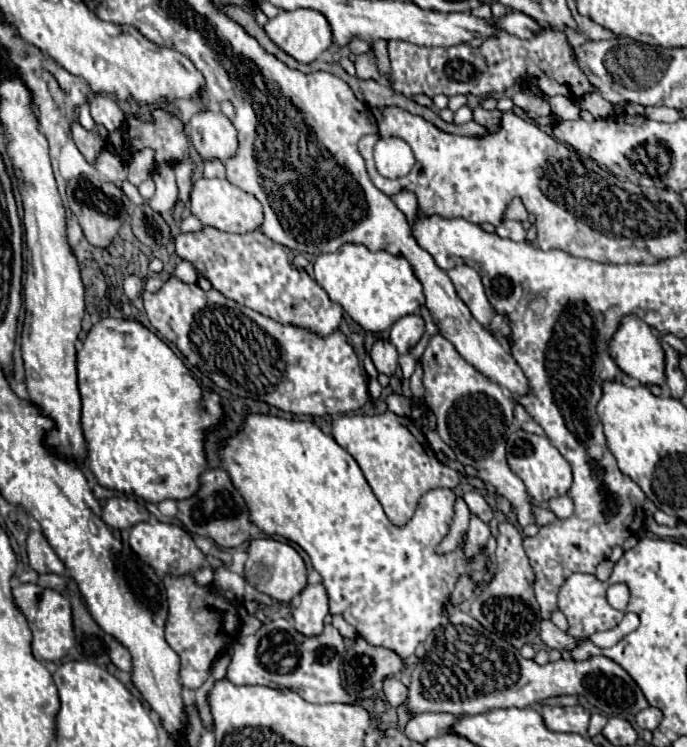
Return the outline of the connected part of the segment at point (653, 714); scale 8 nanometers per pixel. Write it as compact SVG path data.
M649 706L649 708L641 710L641 712L637 712L635 722L637 722L637 726L639 726L639 728L645 728L645 730L655 730L655 728L659 726L661 718L663 718L663 714L661 714L657 708L651 708L651 706Z

